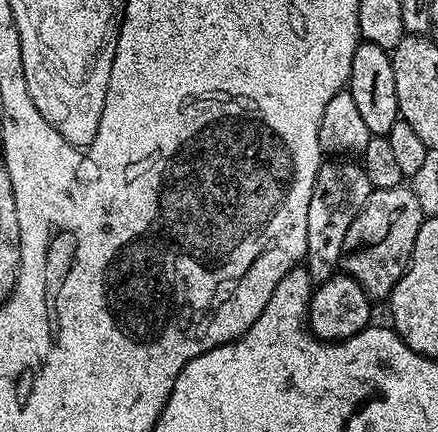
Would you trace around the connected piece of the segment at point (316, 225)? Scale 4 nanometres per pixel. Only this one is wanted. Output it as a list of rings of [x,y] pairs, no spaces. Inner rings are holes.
[[[329,160],[331,162],[322,163],[319,167],[318,176],[314,182],[313,195],[309,200],[308,225],[306,226],[306,250],[307,252],[315,252],[315,256],[319,256],[319,260],[323,260],[323,264],[327,264],[327,268],[323,268],[323,272],[327,272],[329,277],[333,276],[340,265],[343,257],[343,246],[345,242],[346,231],[352,225],[352,220],[357,216],[360,209],[363,208],[365,202],[372,194],[372,186],[369,182],[368,175],[365,174],[362,165],[351,160]]]

